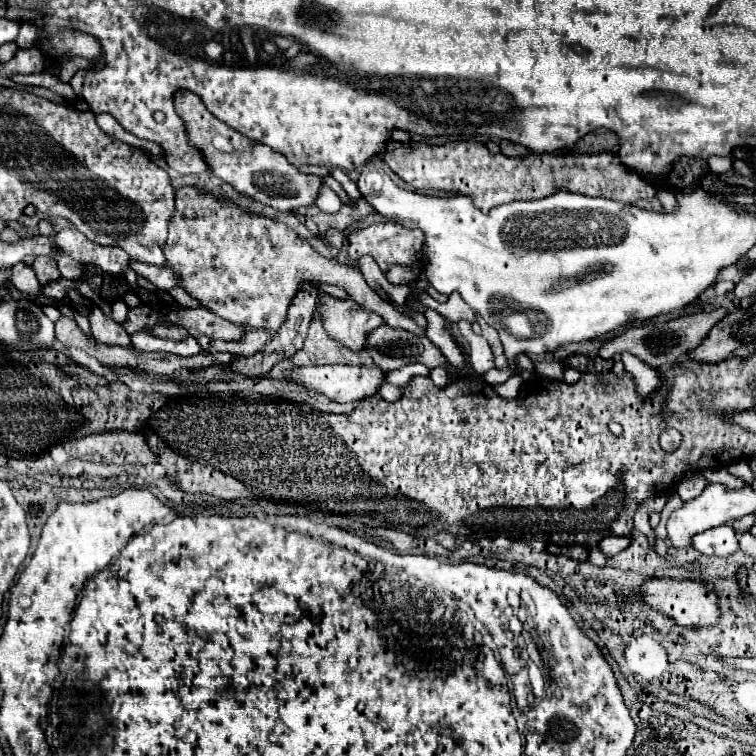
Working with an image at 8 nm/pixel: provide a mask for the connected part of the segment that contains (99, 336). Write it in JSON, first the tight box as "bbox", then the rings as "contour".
{"bbox":[89,308,131,346],"contour":[[[95,308],[89,314],[91,324],[91,336],[101,344],[117,344],[117,346],[131,346],[129,334],[123,326],[119,326],[115,320],[103,316],[101,308]]]}

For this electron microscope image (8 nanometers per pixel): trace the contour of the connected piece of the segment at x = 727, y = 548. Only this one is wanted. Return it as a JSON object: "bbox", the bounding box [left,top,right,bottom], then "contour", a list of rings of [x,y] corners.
{"bbox":[691,526,739,556],"contour":[[[719,526],[701,532],[699,536],[691,538],[691,546],[707,556],[729,556],[735,550],[739,550],[737,534],[731,526]]]}

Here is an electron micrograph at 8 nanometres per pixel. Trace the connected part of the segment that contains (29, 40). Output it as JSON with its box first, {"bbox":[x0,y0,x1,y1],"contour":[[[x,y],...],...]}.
{"bbox":[13,22,37,46],"contour":[[[25,22],[19,30],[19,36],[13,42],[19,46],[19,44],[35,44],[35,40],[37,40],[37,28],[33,24]]]}

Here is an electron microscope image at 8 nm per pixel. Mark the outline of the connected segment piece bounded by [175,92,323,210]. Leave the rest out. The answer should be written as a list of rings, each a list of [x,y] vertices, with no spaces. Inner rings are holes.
[[[179,92],[175,96],[175,108],[187,126],[191,144],[205,154],[205,162],[209,164],[211,172],[229,182],[241,194],[251,196],[253,200],[277,210],[295,210],[315,204],[319,188],[323,186],[323,178],[299,172],[293,164],[287,162],[281,152],[275,152],[273,148],[267,148],[263,144],[255,144],[243,134],[235,132],[219,118],[215,118],[193,92]]]

